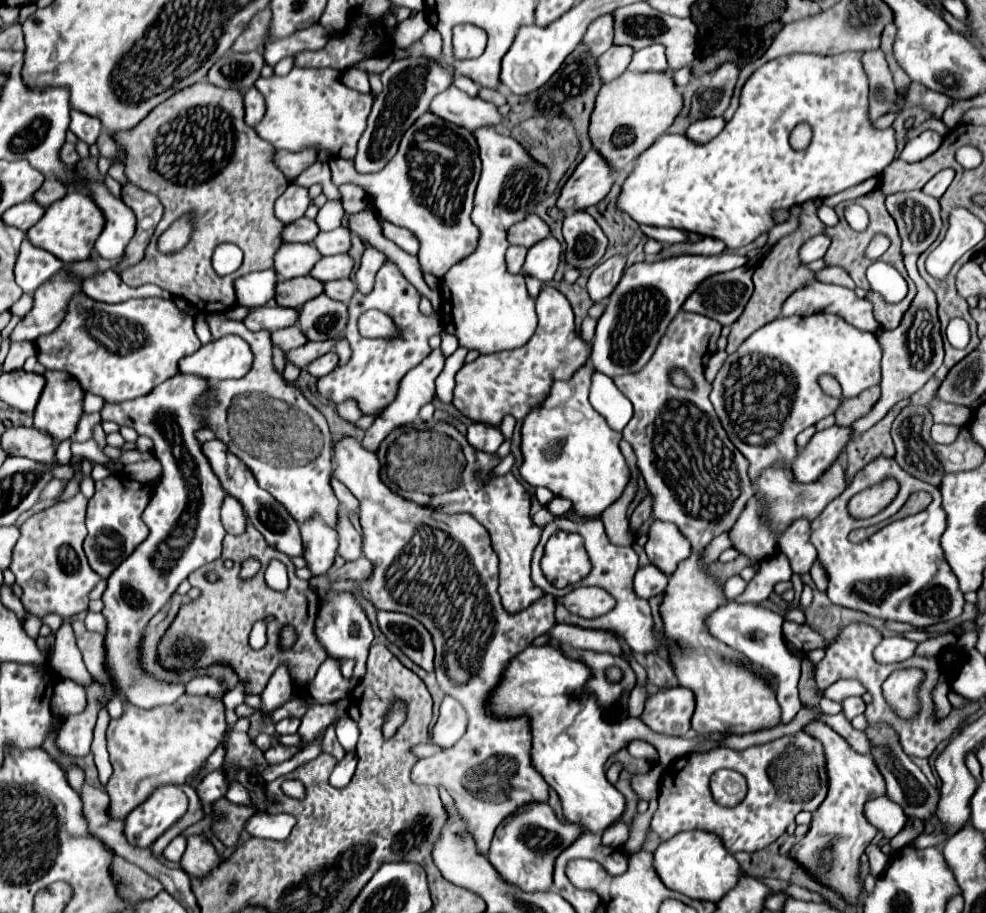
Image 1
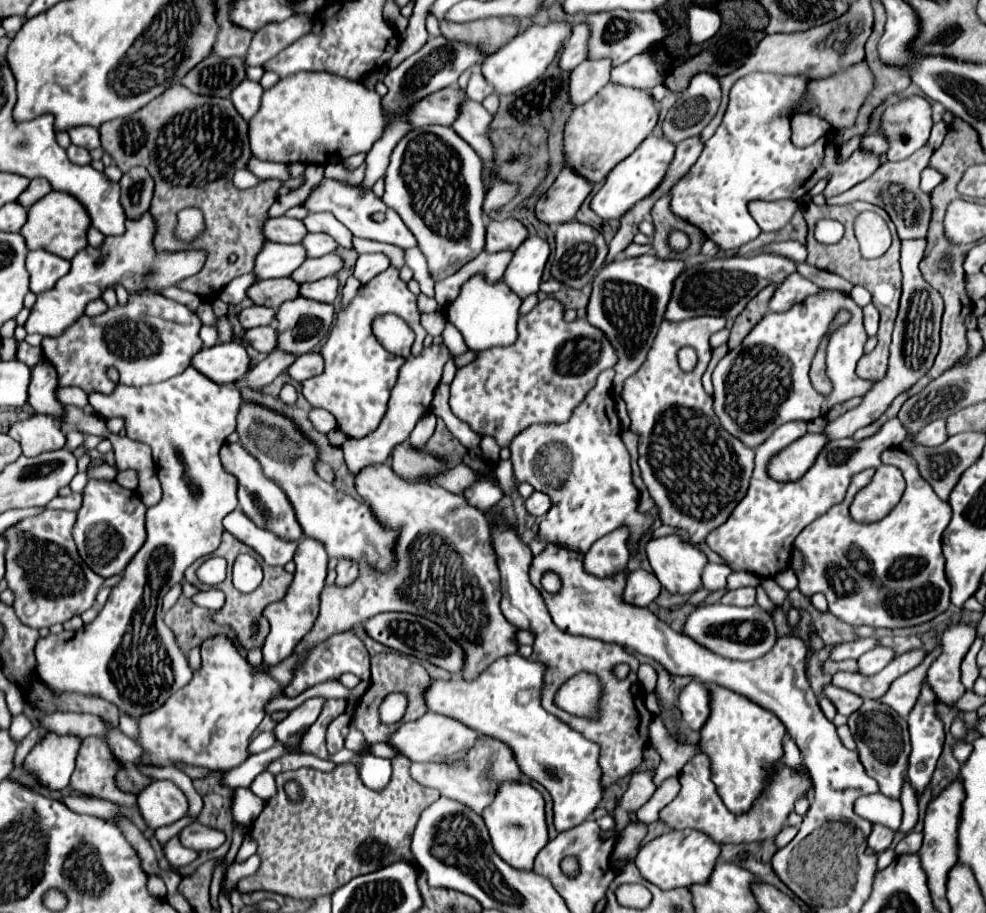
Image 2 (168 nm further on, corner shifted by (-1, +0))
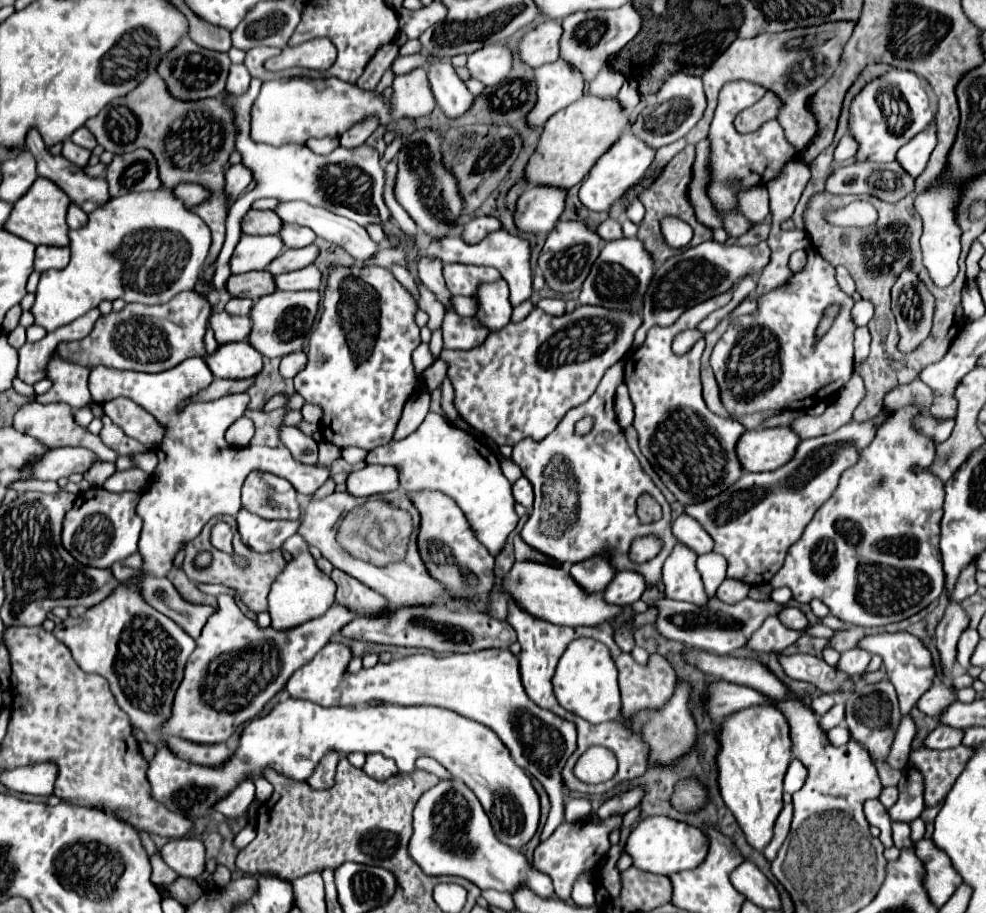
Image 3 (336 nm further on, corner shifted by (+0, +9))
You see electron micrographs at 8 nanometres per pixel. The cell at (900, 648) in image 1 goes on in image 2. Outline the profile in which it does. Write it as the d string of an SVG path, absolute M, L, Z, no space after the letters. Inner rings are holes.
M877 646L857 660L857 672L863 676L873 676L881 672L891 660L893 660L893 650L885 646Z

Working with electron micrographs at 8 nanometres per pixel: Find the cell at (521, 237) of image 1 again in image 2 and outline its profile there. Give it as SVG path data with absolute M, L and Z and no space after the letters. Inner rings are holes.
M493 220L487 224L487 236L485 236L485 252L501 252L501 250L515 250L525 238L527 228L515 220Z

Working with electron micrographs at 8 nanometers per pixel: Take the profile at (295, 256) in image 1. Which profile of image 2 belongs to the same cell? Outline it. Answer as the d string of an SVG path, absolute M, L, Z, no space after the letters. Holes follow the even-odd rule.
M265 242L255 258L255 278L285 278L305 260L305 248L301 244L275 244Z

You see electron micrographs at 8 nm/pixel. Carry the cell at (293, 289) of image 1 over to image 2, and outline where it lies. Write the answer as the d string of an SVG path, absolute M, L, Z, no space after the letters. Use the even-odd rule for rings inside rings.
M279 278L279 280L259 280L251 288L247 288L247 298L253 300L257 306L267 308L279 308L283 302L293 300L299 296L299 284L291 278Z

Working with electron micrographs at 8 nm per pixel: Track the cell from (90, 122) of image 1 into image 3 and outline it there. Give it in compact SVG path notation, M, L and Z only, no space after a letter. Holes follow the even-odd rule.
M80 127L80 129L76 129L74 133L72 133L72 137L70 137L76 145L80 145L80 147L86 147L86 149L94 149L98 143L96 143L96 139L94 139L94 135L90 135L90 131L86 129L86 127Z

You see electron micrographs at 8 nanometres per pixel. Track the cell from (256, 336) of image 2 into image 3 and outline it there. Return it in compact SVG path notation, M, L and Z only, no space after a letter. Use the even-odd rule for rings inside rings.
M222 311L222 313L210 315L210 327L216 333L218 343L246 341L252 331L252 319L250 317L234 317L234 315Z

